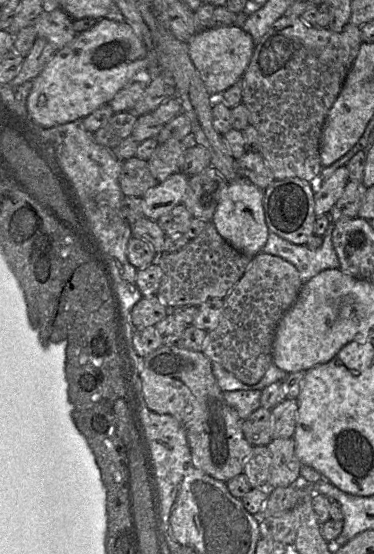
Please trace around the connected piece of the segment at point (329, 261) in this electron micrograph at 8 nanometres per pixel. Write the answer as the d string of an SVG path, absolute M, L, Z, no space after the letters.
M331 220L323 236L322 245L315 250L310 250L306 245L292 244L269 232L262 252L281 257L293 264L299 271L302 283L305 284L323 270L339 269L340 263L331 238L334 224Z

